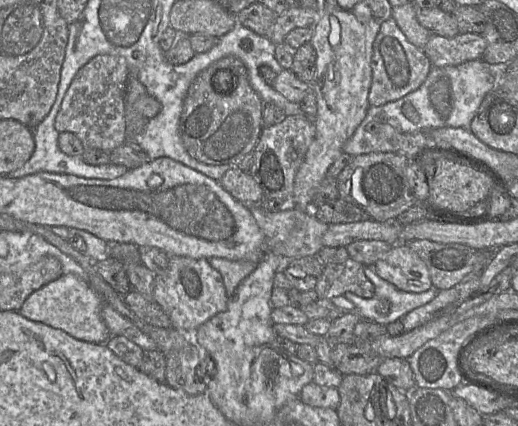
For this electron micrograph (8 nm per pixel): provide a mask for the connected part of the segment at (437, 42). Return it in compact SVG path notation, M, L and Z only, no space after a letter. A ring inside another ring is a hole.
M462 33L452 38L431 34L423 51L432 66L445 67L482 59L485 49L482 34Z

